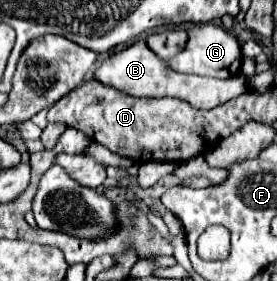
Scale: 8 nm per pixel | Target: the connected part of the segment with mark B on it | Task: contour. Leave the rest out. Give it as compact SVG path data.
M135 41L123 51L117 51L103 59L99 69L95 71L95 81L113 87L121 93L127 93L131 97L177 97L181 101L187 101L195 109L213 109L217 105L223 105L225 101L239 97L247 91L249 77L239 73L229 79L213 79L213 77L199 77L199 75L185 75L175 73L173 69L167 69L163 61L147 47L145 41Z

